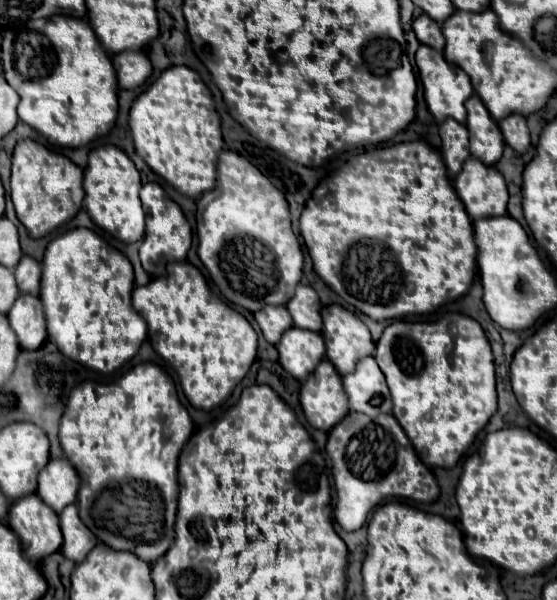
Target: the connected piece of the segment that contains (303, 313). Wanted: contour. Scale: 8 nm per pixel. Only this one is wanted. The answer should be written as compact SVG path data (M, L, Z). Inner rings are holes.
M299 284L295 290L295 296L289 300L287 310L293 316L293 322L297 328L321 332L321 302L317 292L311 286Z

